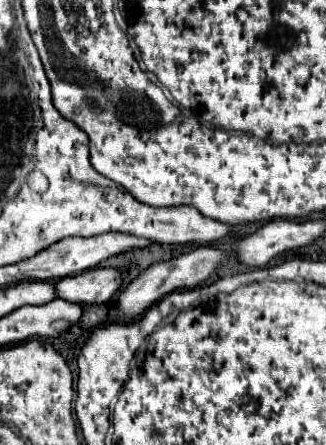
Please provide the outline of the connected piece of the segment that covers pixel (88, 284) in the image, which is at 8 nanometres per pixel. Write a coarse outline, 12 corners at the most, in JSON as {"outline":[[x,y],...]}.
{"outline":[[113,267],[91,269],[55,283],[75,303],[107,303],[123,285]]}

